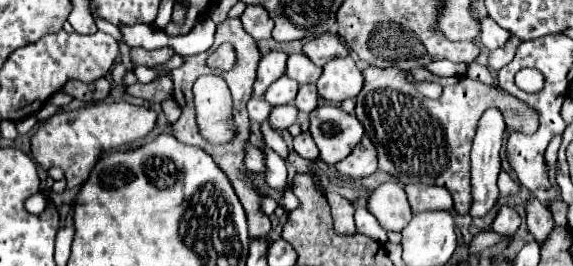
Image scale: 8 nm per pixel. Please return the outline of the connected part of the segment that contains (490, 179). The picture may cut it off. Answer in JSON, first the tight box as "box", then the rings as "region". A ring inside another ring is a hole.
{"box":[469,107,504,217],"region":[[[490,107],[484,111],[484,115],[478,121],[478,131],[474,137],[474,145],[472,145],[472,207],[469,214],[472,217],[484,217],[498,201],[498,171],[500,171],[500,147],[502,147],[502,135],[504,135],[504,117],[502,111],[498,107]]]}

